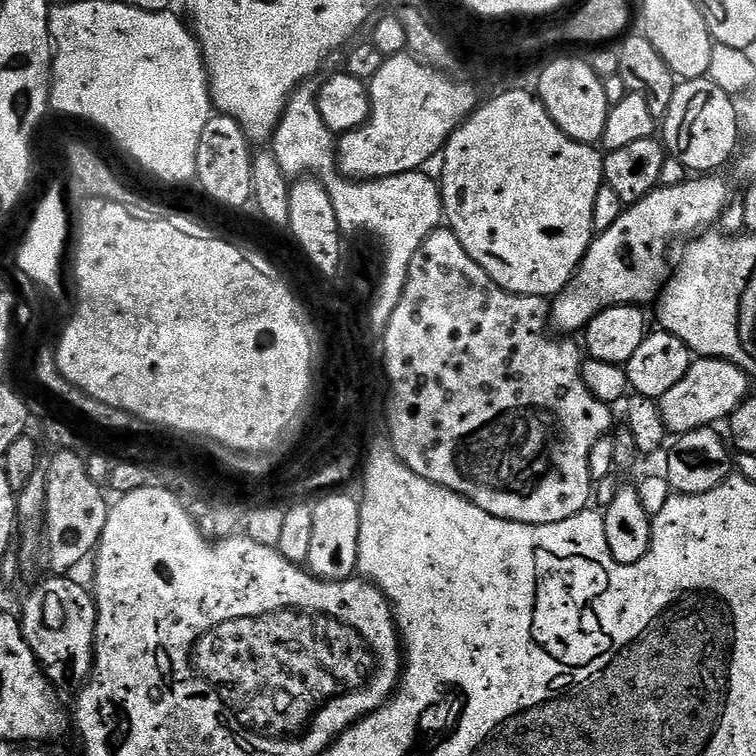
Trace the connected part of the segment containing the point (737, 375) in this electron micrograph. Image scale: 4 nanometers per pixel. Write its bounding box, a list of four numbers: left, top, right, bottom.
[659,359,750,434]

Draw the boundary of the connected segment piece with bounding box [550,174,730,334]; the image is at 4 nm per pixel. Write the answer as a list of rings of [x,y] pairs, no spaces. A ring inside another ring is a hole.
[[[704,174],[699,178],[686,178],[678,186],[655,188],[637,204],[627,205],[618,218],[618,222],[614,222],[610,230],[599,233],[593,239],[592,245],[588,247],[588,252],[584,255],[584,260],[580,263],[580,269],[572,275],[572,281],[564,287],[559,296],[551,301],[550,314],[553,322],[555,320],[557,326],[564,331],[561,333],[579,333],[587,328],[589,322],[599,312],[619,304],[645,306],[644,304],[650,303],[651,300],[653,303],[653,300],[659,297],[670,275],[668,247],[675,240],[683,241],[685,238],[692,238],[709,231],[720,219],[729,197],[730,189],[728,190],[728,184],[720,177],[720,174]]]

